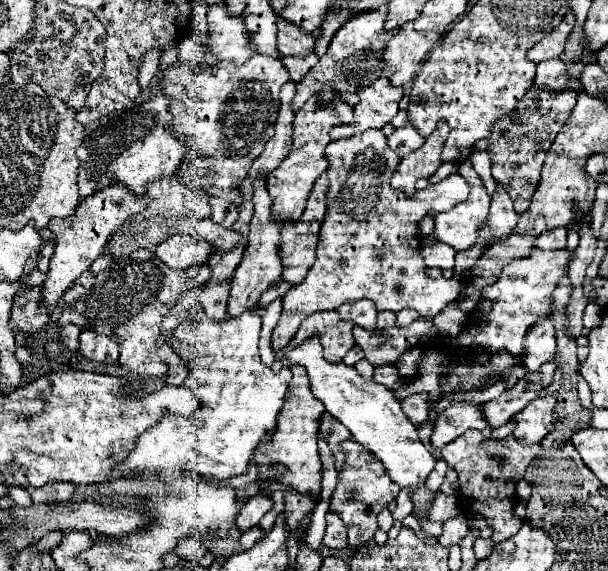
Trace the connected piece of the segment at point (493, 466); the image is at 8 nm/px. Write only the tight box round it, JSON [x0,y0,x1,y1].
[441,430,541,540]

